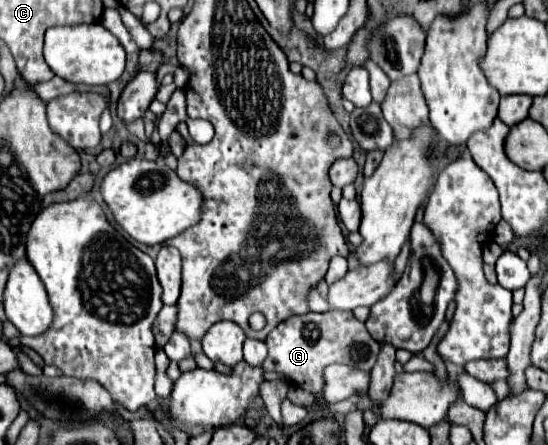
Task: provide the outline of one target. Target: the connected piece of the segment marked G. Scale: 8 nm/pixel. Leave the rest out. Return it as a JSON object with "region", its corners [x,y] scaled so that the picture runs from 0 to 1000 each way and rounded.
{"region":[[[599,697],[588,706],[558,701],[547,710],[529,710],[489,751],[485,778],[489,778],[489,804],[482,809],[478,827],[500,827],[533,867],[569,885],[588,885],[591,872],[588,836],[595,822],[620,813],[675,836],[693,796],[693,769],[686,769],[672,751],[668,733],[653,724],[642,701],[613,701],[613,697]]]}

